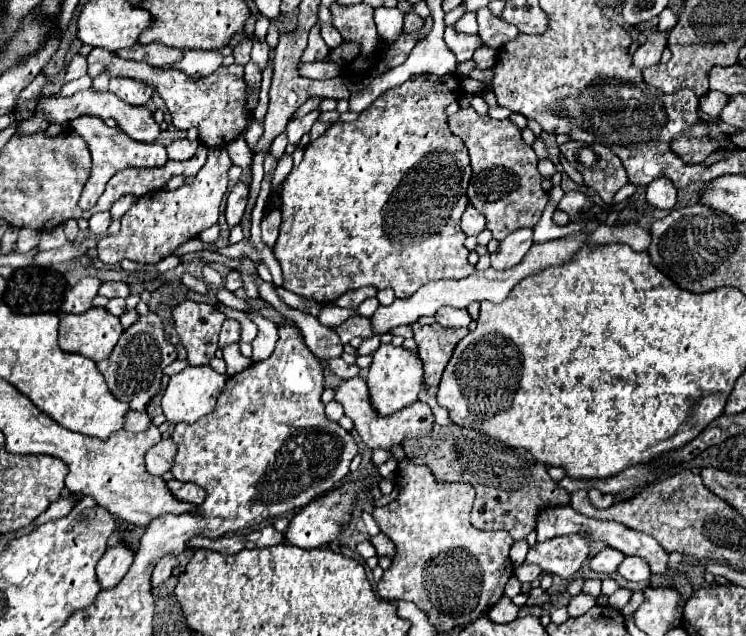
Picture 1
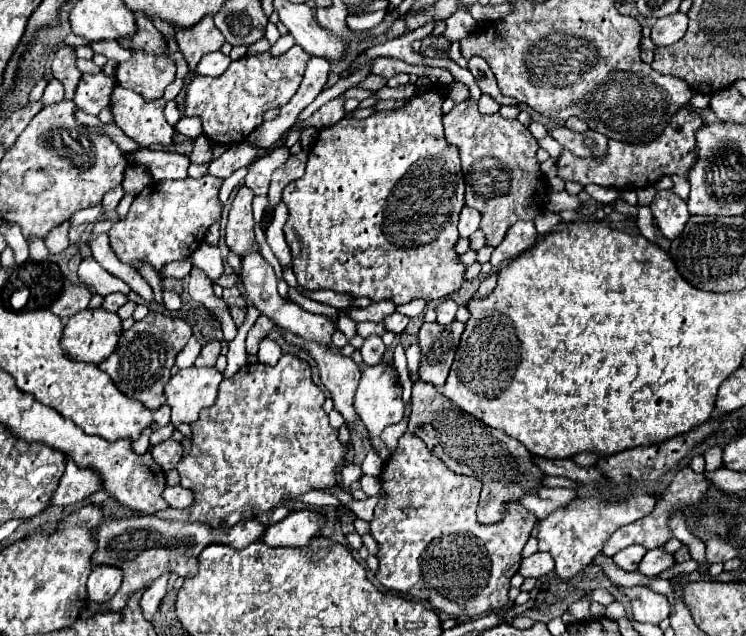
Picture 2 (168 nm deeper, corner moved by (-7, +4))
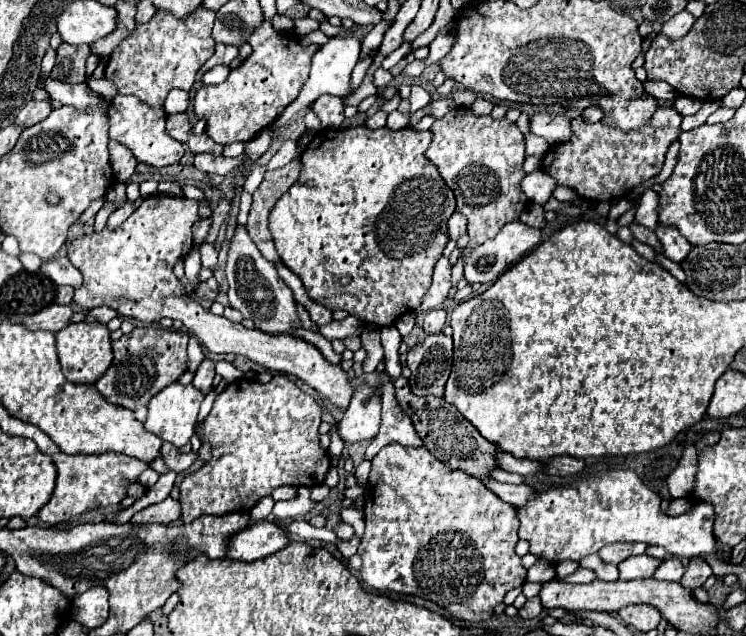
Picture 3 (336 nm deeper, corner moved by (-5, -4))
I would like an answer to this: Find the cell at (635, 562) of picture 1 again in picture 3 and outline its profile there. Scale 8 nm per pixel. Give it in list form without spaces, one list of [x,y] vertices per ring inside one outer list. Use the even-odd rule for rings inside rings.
[[[676,557],[662,561],[662,565],[654,573],[654,577],[660,581],[680,581],[682,575],[684,575],[684,565]]]

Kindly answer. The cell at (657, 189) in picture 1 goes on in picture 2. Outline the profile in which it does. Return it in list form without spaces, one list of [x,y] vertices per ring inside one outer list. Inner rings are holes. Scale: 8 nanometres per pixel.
[[[656,191],[656,197],[650,207],[658,229],[668,239],[680,235],[690,217],[686,203],[674,191]]]

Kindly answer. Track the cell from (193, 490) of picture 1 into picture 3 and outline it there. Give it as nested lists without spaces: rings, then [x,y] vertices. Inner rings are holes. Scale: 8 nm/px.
[[[166,497],[164,501],[150,505],[136,513],[130,523],[132,525],[148,525],[148,523],[158,523],[158,525],[170,525],[180,519],[180,503],[174,501],[172,497]]]

